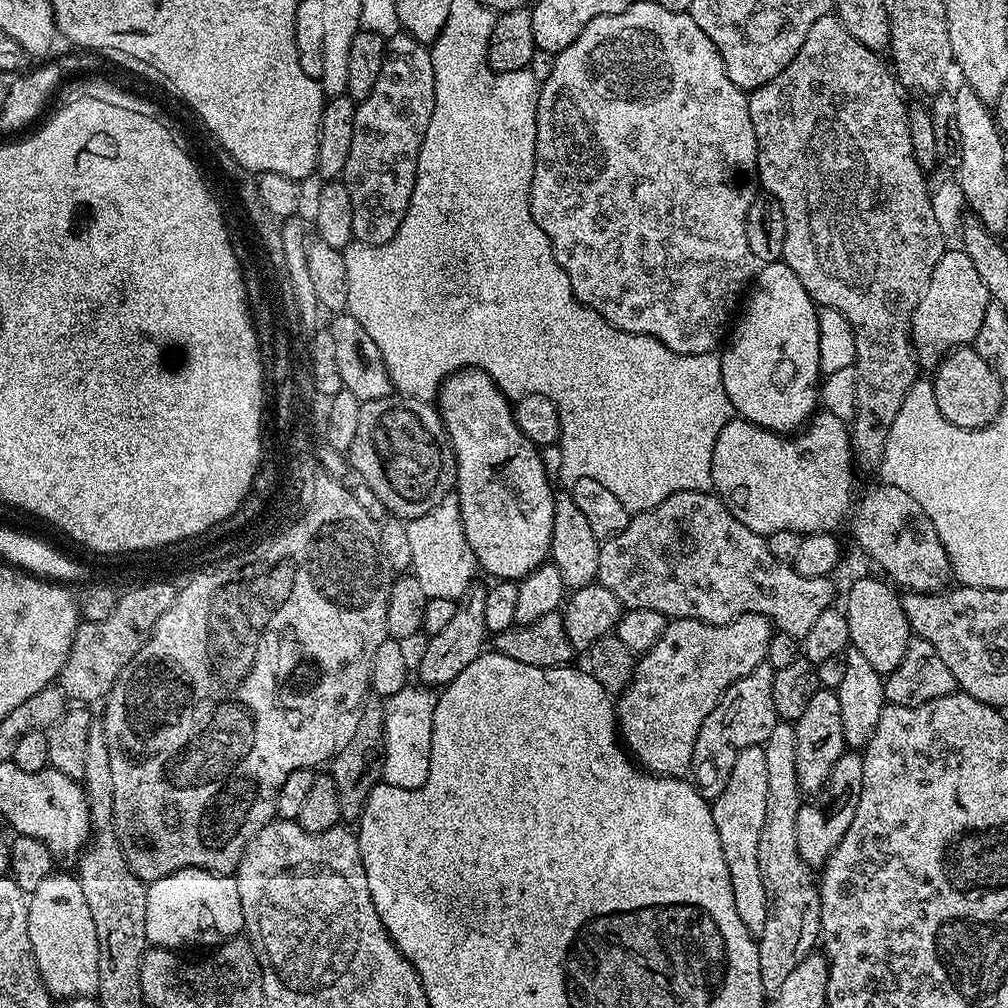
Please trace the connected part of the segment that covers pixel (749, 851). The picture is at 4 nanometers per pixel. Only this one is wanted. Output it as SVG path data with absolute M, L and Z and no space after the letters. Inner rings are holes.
M755 744L738 754L730 770L730 782L726 782L726 790L722 790L722 794L718 794L718 798L711 801L714 826L718 830L718 842L722 842L722 854L726 854L726 870L730 870L730 886L734 890L734 906L738 910L738 918L746 922L752 935L757 938L762 934L762 930L766 930L768 917L768 895L762 882L762 866L758 866L758 846L762 838L762 826L766 822L767 793L766 754L761 745Z

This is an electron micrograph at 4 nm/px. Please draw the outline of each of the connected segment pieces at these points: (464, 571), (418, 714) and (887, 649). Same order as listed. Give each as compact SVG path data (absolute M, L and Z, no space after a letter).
M453 490L448 492L433 510L420 518L405 523L412 549L413 575L422 585L422 592L432 598L459 600L473 585L475 572L478 572L476 556L466 542L464 527L461 524L461 506Z
M405 686L387 697L384 716L383 781L402 789L422 787L430 768L430 746L433 736L433 708L436 696L425 687Z
M864 576L849 586L846 615L850 626L851 647L857 648L869 660L870 666L874 666L874 670L887 674L902 662L902 654L906 654L906 646L913 639L913 634L902 610L897 589L887 579L879 579Z

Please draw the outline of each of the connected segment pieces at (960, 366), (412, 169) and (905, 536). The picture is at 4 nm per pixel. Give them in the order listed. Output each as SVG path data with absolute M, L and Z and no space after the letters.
M965 346L944 357L940 367L935 369L932 389L938 410L942 410L942 418L946 418L946 422L954 422L954 426L963 428L985 428L995 422L1000 407L1006 403L1004 384L999 374L982 362L975 347Z
M401 30L384 41L384 61L378 73L374 90L356 105L354 114L354 138L350 138L350 158L346 158L343 181L350 190L350 203L354 209L354 237L365 246L385 244L398 234L402 218L410 206L410 198L416 181L418 154L434 114L434 66L429 45L418 42Z
M877 483L877 488L872 488L860 501L856 504L856 509L852 512L852 536L860 543L860 548L872 560L877 560L884 567L883 575L889 581L895 582L901 589L909 592L938 592L941 591L949 583L950 569L948 566L948 555L942 546L942 542L938 538L938 530L934 530L934 522L930 522L930 518L926 518L926 510L922 510L922 506L918 506L918 502L914 502L914 498L910 498L910 494L906 494L906 490L898 490L898 486L890 486L889 484Z

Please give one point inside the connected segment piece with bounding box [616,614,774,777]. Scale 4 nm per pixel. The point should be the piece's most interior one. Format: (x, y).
(674, 685)

